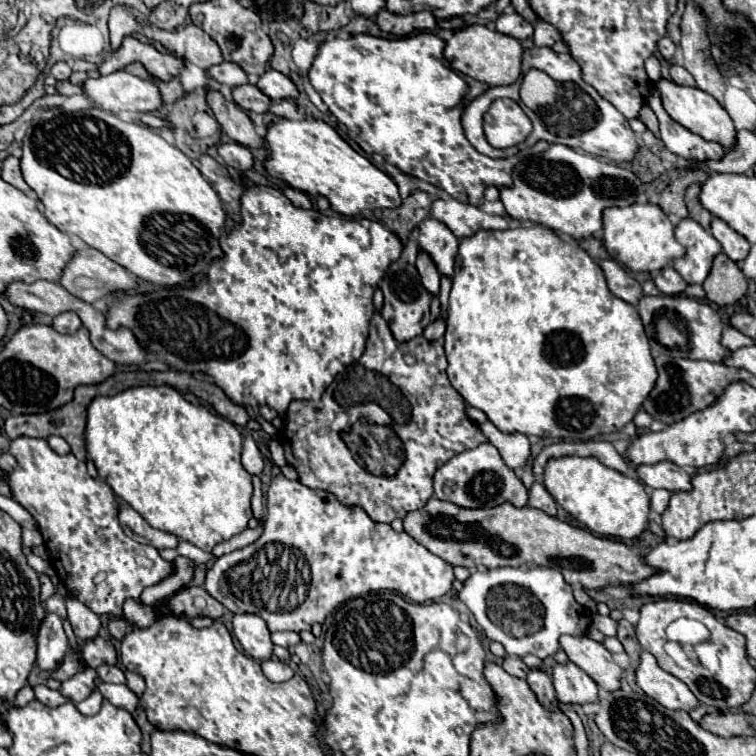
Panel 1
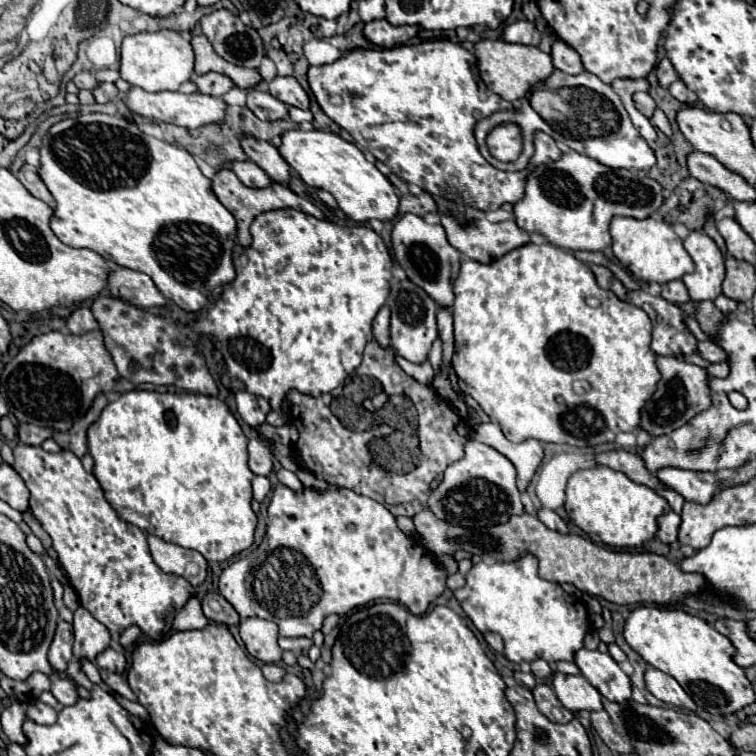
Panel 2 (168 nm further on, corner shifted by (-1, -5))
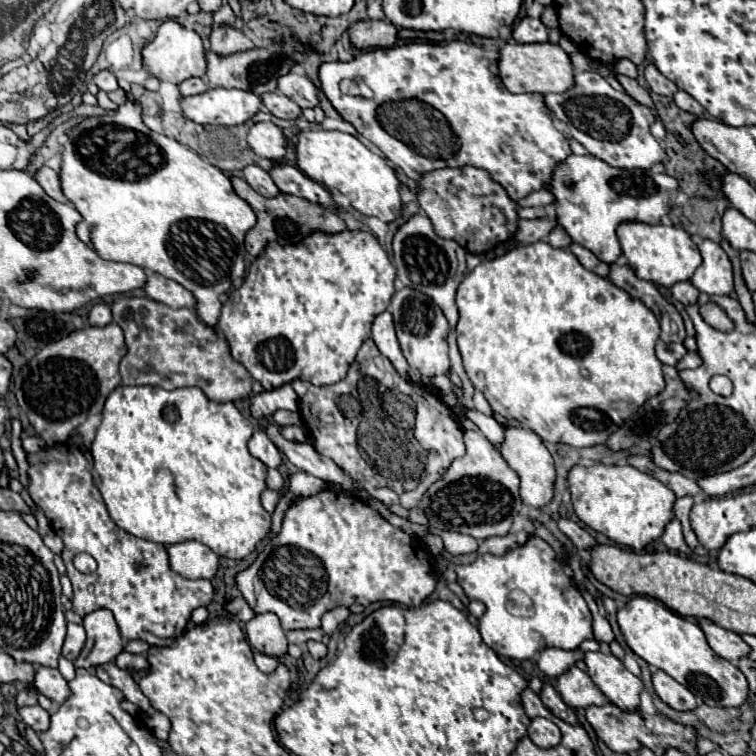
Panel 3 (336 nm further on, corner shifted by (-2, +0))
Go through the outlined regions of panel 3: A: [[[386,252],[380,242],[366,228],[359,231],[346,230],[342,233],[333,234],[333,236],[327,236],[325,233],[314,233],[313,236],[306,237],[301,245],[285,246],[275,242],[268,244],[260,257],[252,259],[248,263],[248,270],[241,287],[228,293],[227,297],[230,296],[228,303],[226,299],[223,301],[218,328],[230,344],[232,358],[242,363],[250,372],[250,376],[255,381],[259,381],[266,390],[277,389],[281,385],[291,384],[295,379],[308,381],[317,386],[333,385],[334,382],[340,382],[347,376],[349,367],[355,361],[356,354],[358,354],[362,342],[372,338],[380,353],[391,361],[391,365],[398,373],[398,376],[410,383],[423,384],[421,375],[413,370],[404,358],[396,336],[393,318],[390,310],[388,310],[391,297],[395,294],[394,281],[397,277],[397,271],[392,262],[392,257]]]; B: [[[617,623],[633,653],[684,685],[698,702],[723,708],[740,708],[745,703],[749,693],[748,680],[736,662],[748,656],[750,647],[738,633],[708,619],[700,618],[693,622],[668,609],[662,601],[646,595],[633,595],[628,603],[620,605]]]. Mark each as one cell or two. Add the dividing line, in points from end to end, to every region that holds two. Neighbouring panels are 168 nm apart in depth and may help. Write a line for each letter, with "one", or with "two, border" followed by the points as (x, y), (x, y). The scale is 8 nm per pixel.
A: two, border (387, 310), (380, 312), (372, 321), (371, 337)
B: two, border (697, 622), (696, 624), (703, 632), (707, 644), (717, 654), (735, 663)

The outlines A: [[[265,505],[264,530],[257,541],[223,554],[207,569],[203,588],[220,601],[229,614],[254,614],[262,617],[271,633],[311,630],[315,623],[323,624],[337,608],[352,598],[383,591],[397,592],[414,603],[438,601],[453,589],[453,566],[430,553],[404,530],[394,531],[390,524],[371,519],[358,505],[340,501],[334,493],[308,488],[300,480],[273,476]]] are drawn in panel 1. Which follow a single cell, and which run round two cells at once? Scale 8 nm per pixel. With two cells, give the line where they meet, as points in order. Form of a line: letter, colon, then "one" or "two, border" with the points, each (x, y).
A: one

